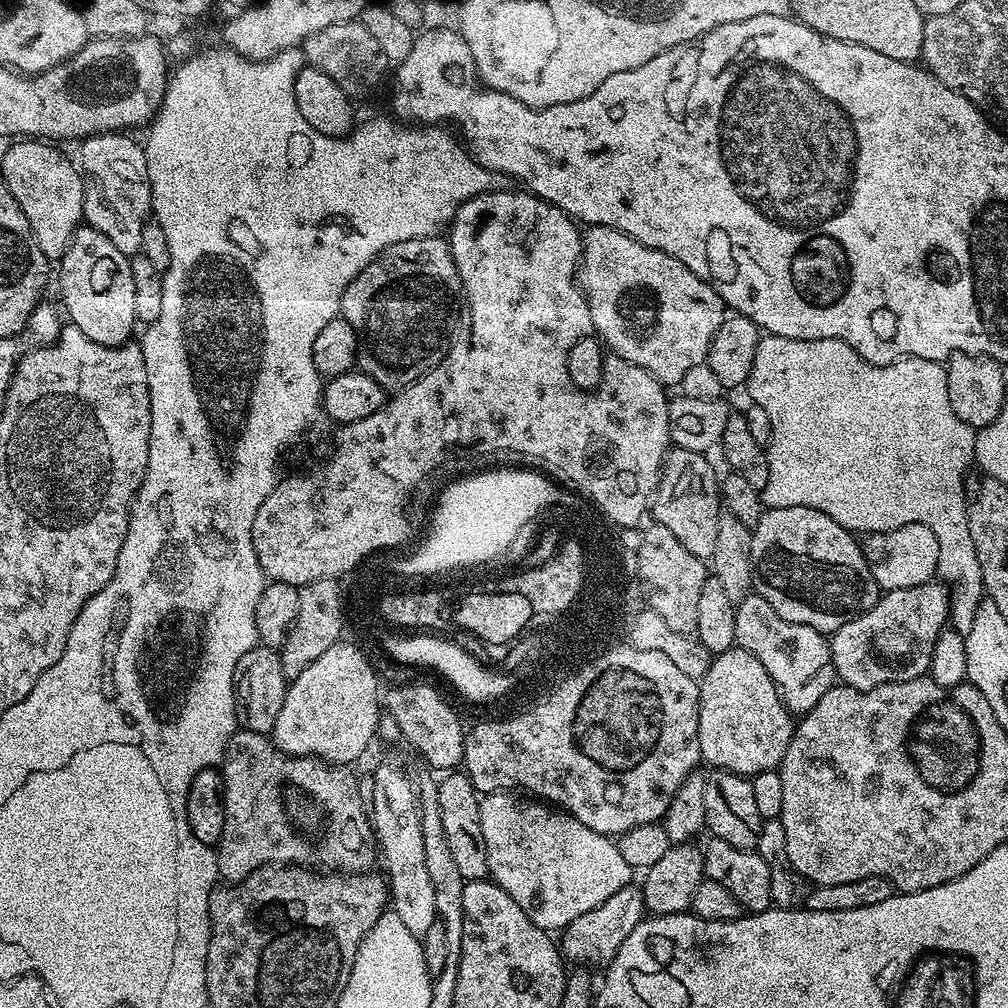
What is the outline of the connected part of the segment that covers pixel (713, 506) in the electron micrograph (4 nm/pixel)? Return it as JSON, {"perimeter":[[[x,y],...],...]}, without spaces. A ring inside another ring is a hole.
{"perimeter":[[[669,447],[664,465],[660,467],[660,481],[650,500],[650,516],[661,524],[694,558],[708,562],[714,554],[714,541],[718,538],[718,518],[722,511],[718,475],[712,469],[709,457],[702,452]]]}

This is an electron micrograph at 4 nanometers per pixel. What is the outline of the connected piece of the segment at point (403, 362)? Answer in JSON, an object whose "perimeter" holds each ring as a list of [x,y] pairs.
{"perimeter":[[[443,235],[410,238],[394,242],[384,248],[353,278],[340,299],[339,315],[352,323],[362,334],[362,344],[368,347],[368,360],[372,363],[370,374],[385,386],[407,386],[432,368],[445,363],[448,352],[448,323],[456,308],[456,291],[462,288],[460,271],[454,260],[452,245]]]}

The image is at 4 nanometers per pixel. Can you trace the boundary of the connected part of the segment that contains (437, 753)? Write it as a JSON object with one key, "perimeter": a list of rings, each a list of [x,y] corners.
{"perimeter":[[[404,684],[401,688],[387,689],[386,712],[395,721],[400,730],[404,742],[425,760],[432,768],[444,768],[443,770],[456,770],[464,762],[464,737],[466,735],[465,725],[460,725],[460,716],[444,701],[444,696],[436,688],[428,684]]]}

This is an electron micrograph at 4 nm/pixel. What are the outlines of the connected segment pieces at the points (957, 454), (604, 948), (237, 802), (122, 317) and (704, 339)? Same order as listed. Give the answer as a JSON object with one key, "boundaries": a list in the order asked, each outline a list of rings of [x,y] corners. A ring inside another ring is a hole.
{"boundaries":[[[[764,334],[758,342],[758,354],[754,354],[754,366],[748,375],[746,391],[752,404],[762,406],[762,410],[766,410],[766,418],[770,425],[770,443],[766,448],[769,478],[762,489],[763,503],[768,508],[810,506],[814,510],[822,510],[822,514],[834,518],[834,522],[838,522],[853,534],[894,531],[910,523],[925,524],[933,531],[940,547],[939,579],[944,582],[956,580],[956,592],[954,588],[950,596],[951,623],[957,632],[961,634],[968,632],[980,601],[986,596],[982,570],[968,529],[968,502],[964,499],[966,479],[964,471],[974,464],[976,432],[966,422],[959,420],[954,414],[954,406],[950,406],[948,373],[945,365],[939,360],[927,360],[917,356],[906,356],[903,360],[896,360],[892,364],[867,364],[845,340],[795,340]]],[[[635,883],[627,884],[622,890],[618,890],[618,894],[610,894],[606,902],[574,918],[574,922],[566,925],[561,935],[564,937],[559,937],[558,947],[565,961],[573,965],[601,964],[601,966],[607,966],[618,954],[622,942],[626,942],[626,938],[630,936],[630,930],[634,930],[634,926],[638,926],[638,922],[645,919],[645,916],[643,887]]],[[[238,730],[228,743],[222,761],[226,826],[216,848],[216,867],[225,881],[239,882],[265,862],[283,858],[288,862],[312,862],[316,855],[340,864],[352,860],[374,840],[374,824],[366,800],[360,797],[356,776],[347,767],[327,763],[315,756],[288,756],[263,732]]],[[[81,226],[58,261],[60,300],[68,304],[67,319],[94,342],[119,346],[132,332],[132,261],[97,228]]],[[[601,224],[589,227],[582,236],[578,283],[590,306],[595,335],[615,355],[646,369],[659,384],[679,386],[682,377],[694,366],[705,363],[710,342],[726,315],[724,299],[706,281],[698,278],[678,258],[646,246],[617,228]]]]}

